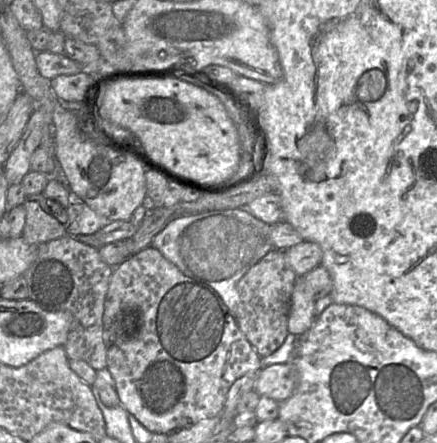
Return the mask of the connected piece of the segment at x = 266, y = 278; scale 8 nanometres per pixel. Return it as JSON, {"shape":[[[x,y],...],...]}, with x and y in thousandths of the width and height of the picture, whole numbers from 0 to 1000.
{"shape":[[[625,562],[586,594],[547,634],[547,682],[538,718],[551,749],[602,808],[629,795],[652,770],[666,670],[682,623],[666,607],[652,564]]]}

